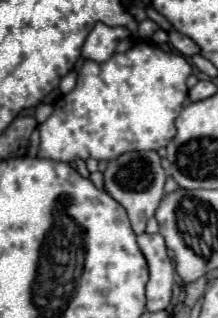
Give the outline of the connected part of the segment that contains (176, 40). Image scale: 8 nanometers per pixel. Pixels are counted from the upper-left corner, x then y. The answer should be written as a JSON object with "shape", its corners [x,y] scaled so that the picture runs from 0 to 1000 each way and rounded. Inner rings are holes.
{"shape":[[[771,97],[771,116],[780,116],[780,142],[789,142],[817,167],[835,167],[844,179],[881,179],[890,167],[917,160],[908,142],[899,142],[872,116],[853,116],[853,110],[817,104],[817,97]]]}

